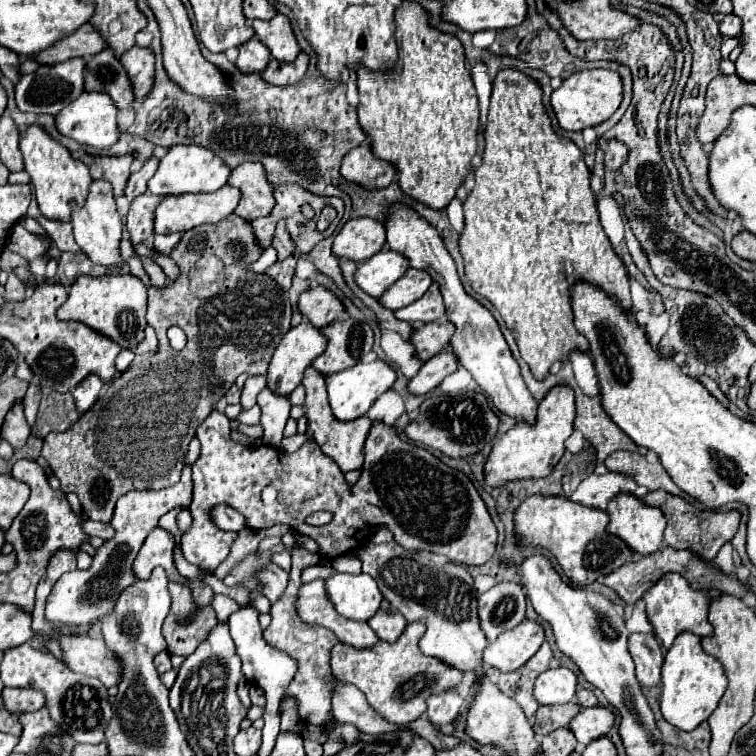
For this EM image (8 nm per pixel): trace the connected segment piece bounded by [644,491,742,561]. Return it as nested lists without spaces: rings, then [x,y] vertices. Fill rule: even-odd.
[[[652,491],[644,497],[644,501],[648,505],[660,507],[668,519],[668,527],[664,531],[664,539],[670,547],[674,549],[692,549],[694,553],[702,555],[704,559],[712,561],[716,557],[716,553],[720,551],[720,547],[730,541],[734,537],[734,533],[738,531],[740,525],[740,511],[738,509],[730,509],[730,511],[702,511],[696,509],[692,503],[684,501],[682,497],[676,497],[672,493],[666,491]]]

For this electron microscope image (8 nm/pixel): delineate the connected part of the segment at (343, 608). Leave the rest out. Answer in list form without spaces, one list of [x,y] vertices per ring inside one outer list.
[[[334,573],[326,579],[326,593],[336,611],[354,621],[368,621],[380,609],[384,599],[376,581],[366,573]]]

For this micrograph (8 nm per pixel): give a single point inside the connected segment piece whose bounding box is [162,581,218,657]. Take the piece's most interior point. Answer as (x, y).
(182, 638)

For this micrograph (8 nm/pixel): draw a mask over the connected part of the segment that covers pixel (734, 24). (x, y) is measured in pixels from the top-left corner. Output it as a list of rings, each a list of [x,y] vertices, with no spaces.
[[[726,15],[720,23],[720,33],[724,37],[738,37],[740,35],[740,19],[736,19],[736,15]]]

